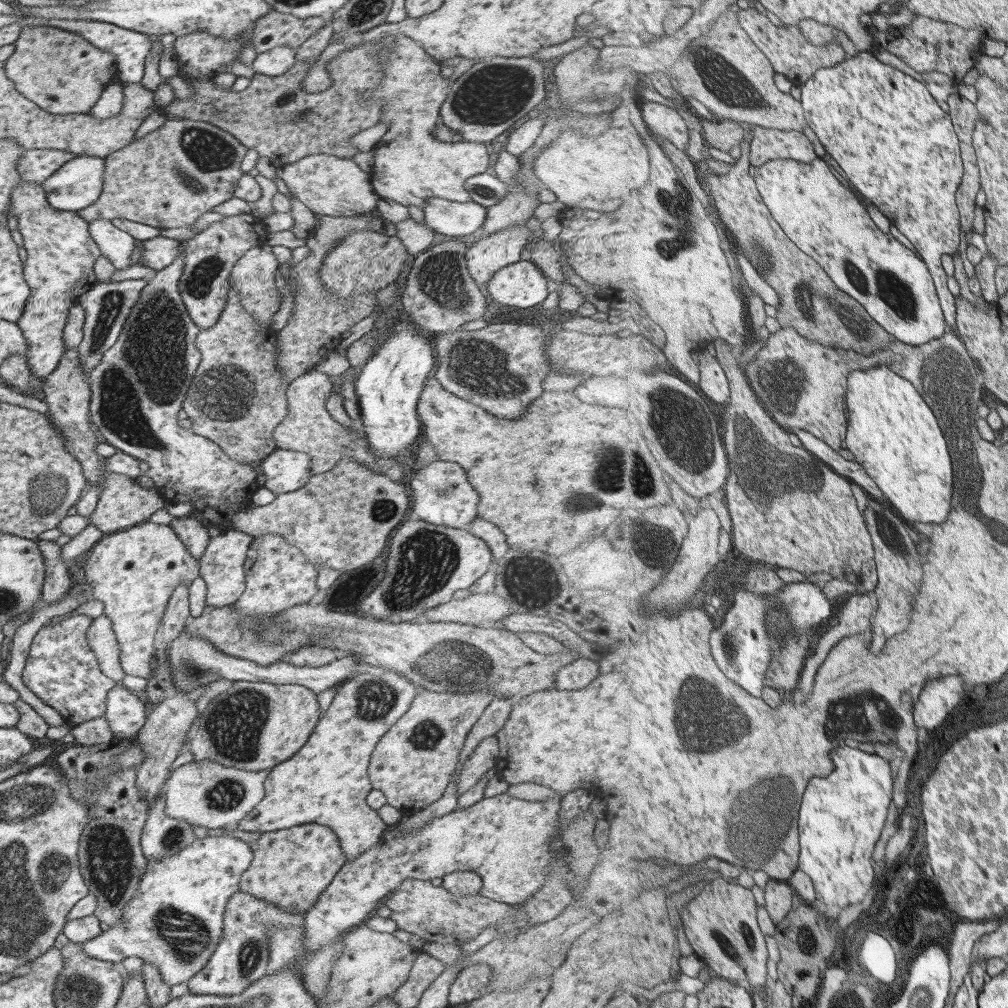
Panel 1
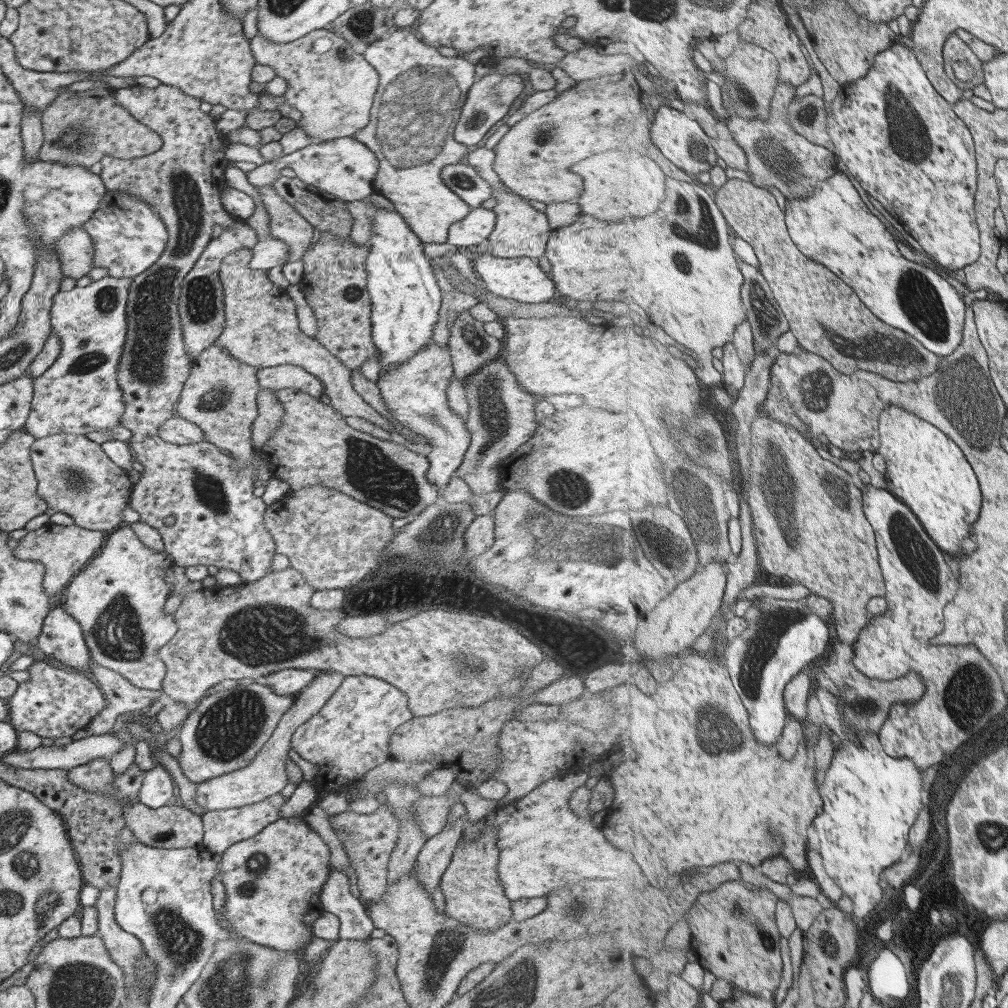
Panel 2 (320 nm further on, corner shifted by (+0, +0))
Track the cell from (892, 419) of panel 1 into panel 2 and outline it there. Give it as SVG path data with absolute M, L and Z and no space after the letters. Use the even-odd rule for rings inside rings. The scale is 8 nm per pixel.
M895 404L888 405L881 413L879 422L881 448L878 449L878 453L885 458L887 463L884 473L887 489L911 507L941 550L961 552L963 540L971 536L971 528L979 520L981 506L983 506L983 494L981 494L978 474L969 459L965 458L963 449L938 426Z

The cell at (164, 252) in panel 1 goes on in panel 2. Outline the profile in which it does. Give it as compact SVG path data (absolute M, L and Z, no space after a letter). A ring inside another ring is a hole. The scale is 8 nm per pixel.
M105 191L95 214L82 229L92 242L92 265L107 269L107 276L133 278L147 270L163 252L167 231L157 213L145 201L115 191Z

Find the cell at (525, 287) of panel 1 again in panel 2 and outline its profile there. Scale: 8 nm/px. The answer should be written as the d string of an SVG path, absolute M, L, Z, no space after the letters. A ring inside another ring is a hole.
M489 253L478 255L473 272L481 278L483 287L491 294L525 304L537 304L549 301L554 293L554 284L549 275L541 271L537 261L519 258L501 258Z

